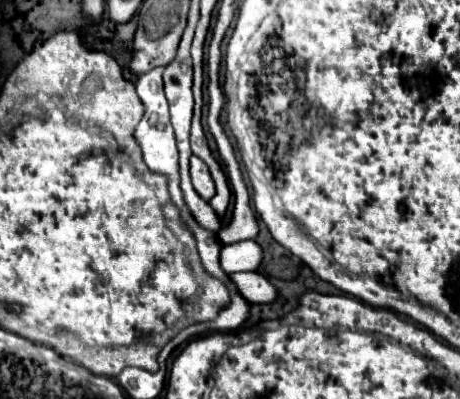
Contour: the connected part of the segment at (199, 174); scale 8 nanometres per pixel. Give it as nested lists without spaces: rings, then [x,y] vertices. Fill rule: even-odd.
[[[191,157],[191,179],[193,179],[193,187],[195,191],[209,201],[215,195],[215,183],[213,177],[209,173],[209,167],[205,165],[205,161],[201,161],[199,157]]]

